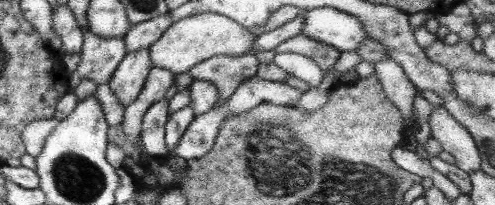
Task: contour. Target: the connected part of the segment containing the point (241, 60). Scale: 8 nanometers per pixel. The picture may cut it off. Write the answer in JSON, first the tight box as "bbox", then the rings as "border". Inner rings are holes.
{"bbox":[190,52,258,109],"border":[[[252,52],[243,55],[214,55],[194,65],[190,71],[194,79],[210,81],[219,90],[215,109],[225,105],[227,99],[246,79],[257,73],[258,59]]]}

